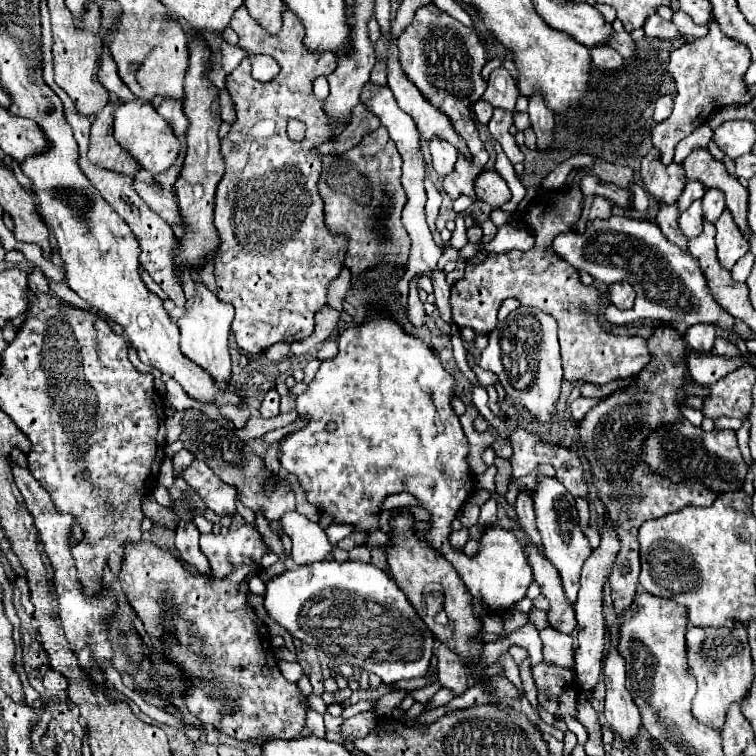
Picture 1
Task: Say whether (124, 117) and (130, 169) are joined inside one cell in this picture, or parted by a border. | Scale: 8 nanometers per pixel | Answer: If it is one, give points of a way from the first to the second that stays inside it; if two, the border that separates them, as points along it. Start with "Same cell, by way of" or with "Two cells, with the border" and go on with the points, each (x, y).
Two cells, with the border (120, 102), (116, 105), (113, 114), (114, 135), (117, 142), (120, 142), (125, 147), (125, 150), (139, 163), (140, 168)

